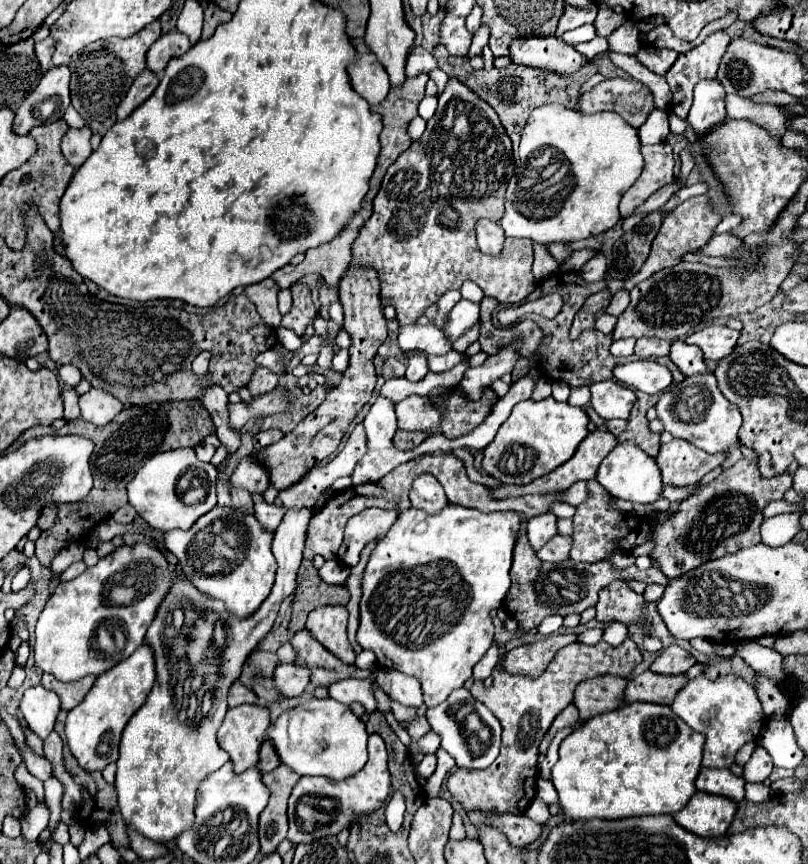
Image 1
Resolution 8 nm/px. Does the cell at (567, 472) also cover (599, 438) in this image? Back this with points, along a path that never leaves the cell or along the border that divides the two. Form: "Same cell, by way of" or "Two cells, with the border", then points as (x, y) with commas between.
Same cell, by way of (567, 467)

